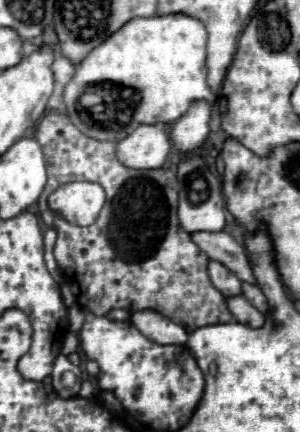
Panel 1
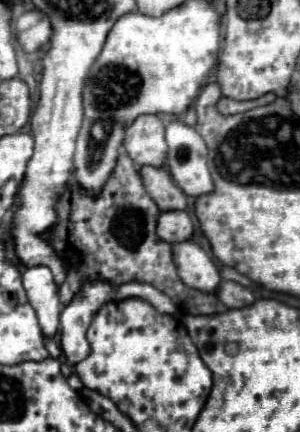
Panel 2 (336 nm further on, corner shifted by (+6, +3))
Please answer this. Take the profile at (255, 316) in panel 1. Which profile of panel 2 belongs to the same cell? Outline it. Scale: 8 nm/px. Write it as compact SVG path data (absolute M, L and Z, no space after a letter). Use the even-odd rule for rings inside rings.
M184 241L172 245L174 263L178 267L178 275L190 289L200 289L202 293L216 293L220 283L224 281L220 269L212 263L212 259L194 243Z

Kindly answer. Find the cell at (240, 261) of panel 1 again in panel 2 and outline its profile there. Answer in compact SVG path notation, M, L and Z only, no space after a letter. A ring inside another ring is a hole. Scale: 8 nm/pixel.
M140 167L144 177L144 187L150 197L156 201L160 211L186 211L188 199L186 195L172 183L168 171L162 167Z

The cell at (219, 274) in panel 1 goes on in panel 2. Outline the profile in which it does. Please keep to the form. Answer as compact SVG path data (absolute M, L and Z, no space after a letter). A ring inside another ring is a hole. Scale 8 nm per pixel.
M168 211L160 213L158 219L158 237L166 243L182 243L190 241L194 235L192 219L186 211Z

